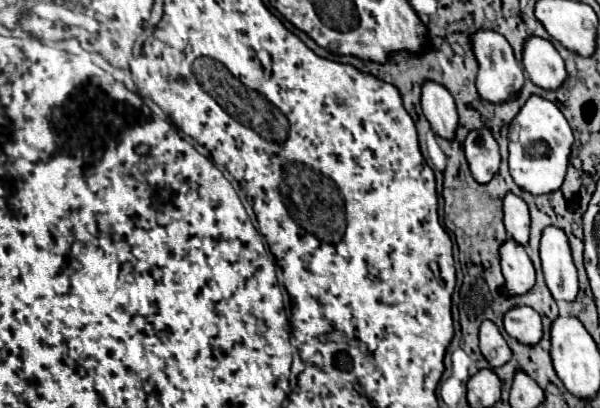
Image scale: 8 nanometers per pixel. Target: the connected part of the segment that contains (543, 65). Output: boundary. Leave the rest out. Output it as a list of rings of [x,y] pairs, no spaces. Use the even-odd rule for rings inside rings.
[[[533,36],[523,50],[523,68],[531,82],[543,90],[557,90],[567,78],[565,62],[549,40]]]

